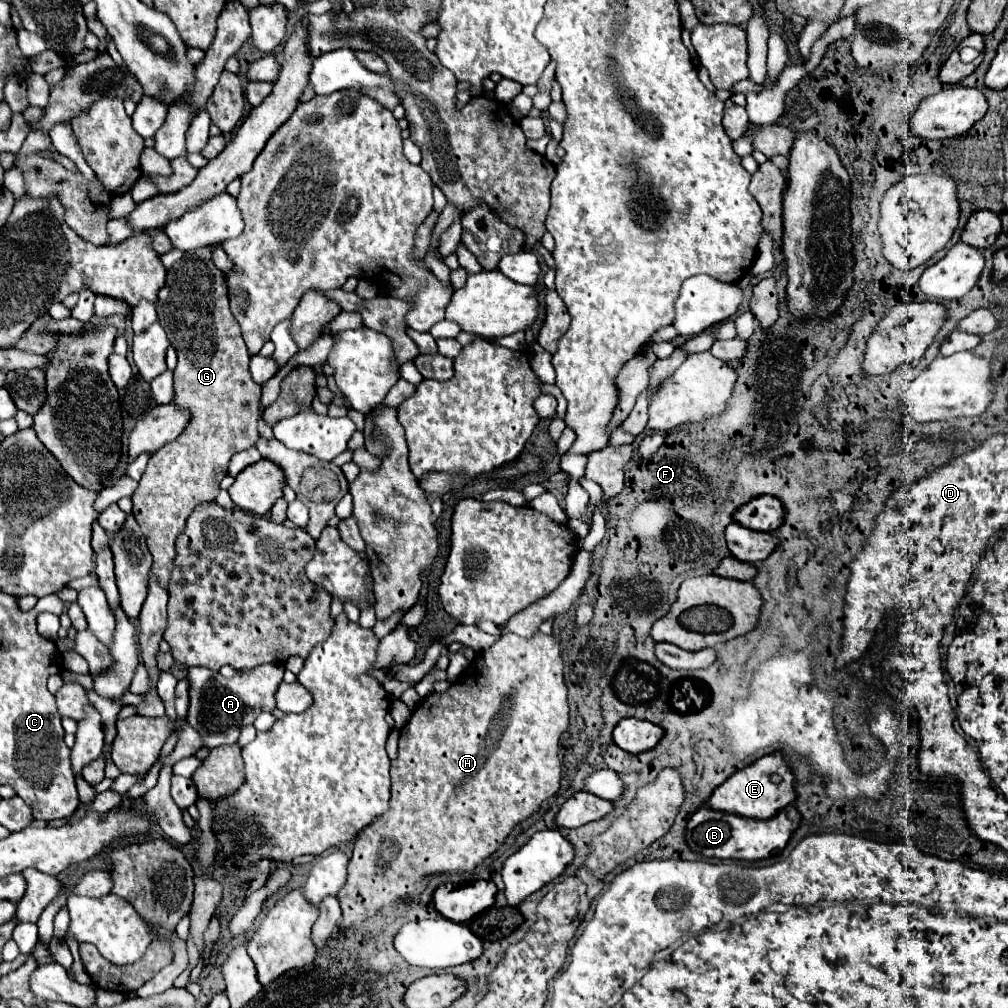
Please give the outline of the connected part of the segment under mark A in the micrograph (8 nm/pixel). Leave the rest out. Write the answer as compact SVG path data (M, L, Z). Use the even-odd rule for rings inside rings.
M282 663L272 665L260 665L250 671L238 671L234 679L222 677L218 671L206 669L206 667L190 667L188 669L188 683L190 683L190 707L186 721L200 733L204 747L220 747L220 745L232 745L238 741L240 729L244 725L254 723L256 715L260 711L272 711L276 701L274 693L280 685L284 675Z

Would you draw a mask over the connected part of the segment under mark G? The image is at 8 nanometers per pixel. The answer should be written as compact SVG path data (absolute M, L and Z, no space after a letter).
M212 247L188 251L174 263L168 269L166 285L160 289L156 301L158 321L178 353L174 403L188 411L188 425L174 441L152 453L132 501L134 515L154 557L152 569L166 587L176 555L174 539L182 531L186 517L196 503L216 499L220 481L228 473L230 457L256 445L260 439L260 385L250 377L250 355L240 325L228 307L224 273L212 263L210 251Z

